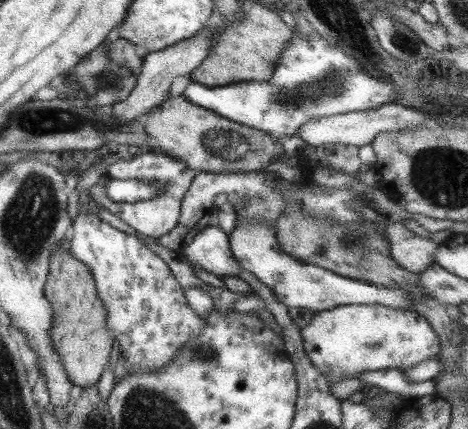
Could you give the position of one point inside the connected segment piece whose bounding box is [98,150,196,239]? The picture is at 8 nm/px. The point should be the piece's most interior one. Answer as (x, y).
(154, 217)

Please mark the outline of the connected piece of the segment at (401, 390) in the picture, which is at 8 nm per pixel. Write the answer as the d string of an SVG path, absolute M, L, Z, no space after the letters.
M395 369L363 371L362 373L352 374L352 377L359 378L366 387L381 387L386 392L400 394L403 402L411 398L435 395L435 385L432 380L410 382L404 373Z

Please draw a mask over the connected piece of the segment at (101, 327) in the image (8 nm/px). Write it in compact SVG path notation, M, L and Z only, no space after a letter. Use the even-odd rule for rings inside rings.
M68 241L48 258L48 273L42 291L53 309L48 335L51 350L58 356L68 381L81 388L97 386L103 369L108 364L112 336L106 330L107 313L97 298L92 274L89 269L68 253Z

